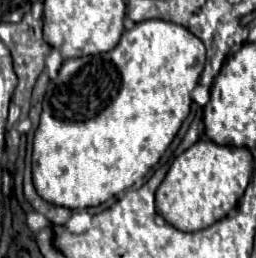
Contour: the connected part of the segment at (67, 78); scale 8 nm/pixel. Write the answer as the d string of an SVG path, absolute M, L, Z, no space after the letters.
M143 20L137 22L135 28L125 30L119 44L105 52L105 54L97 54L97 56L81 56L81 58L71 58L65 60L57 78L49 82L45 100L43 100L43 112L41 112L41 124L35 130L35 140L33 140L33 184L37 194L55 204L55 206L65 206L71 210L83 210L89 206L99 206L105 200L109 200L111 196L129 190L137 180L141 180L151 166L155 166L159 162L159 158L165 154L167 146L171 144L171 140L175 138L175 134L179 132L183 120L189 116L191 110L191 92L199 82L199 76L203 72L205 66L205 46L203 42L191 34L185 26L179 26L175 22L165 22L165 20Z

